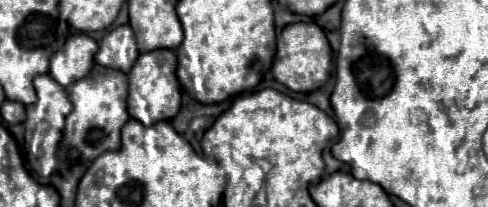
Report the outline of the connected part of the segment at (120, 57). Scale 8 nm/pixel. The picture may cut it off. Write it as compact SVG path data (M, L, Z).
M122 25L110 31L100 43L100 49L96 53L96 61L100 65L118 69L124 73L132 69L136 59L138 59L138 47L136 47L136 39L130 25Z

